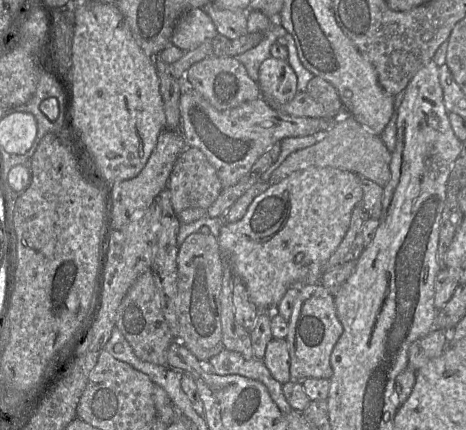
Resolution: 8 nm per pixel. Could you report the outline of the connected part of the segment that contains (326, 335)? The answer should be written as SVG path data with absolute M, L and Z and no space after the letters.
M320 283L301 286L286 337L290 354L291 380L299 382L307 378L330 380L333 375L331 353L343 331L343 325L337 316L334 296Z

